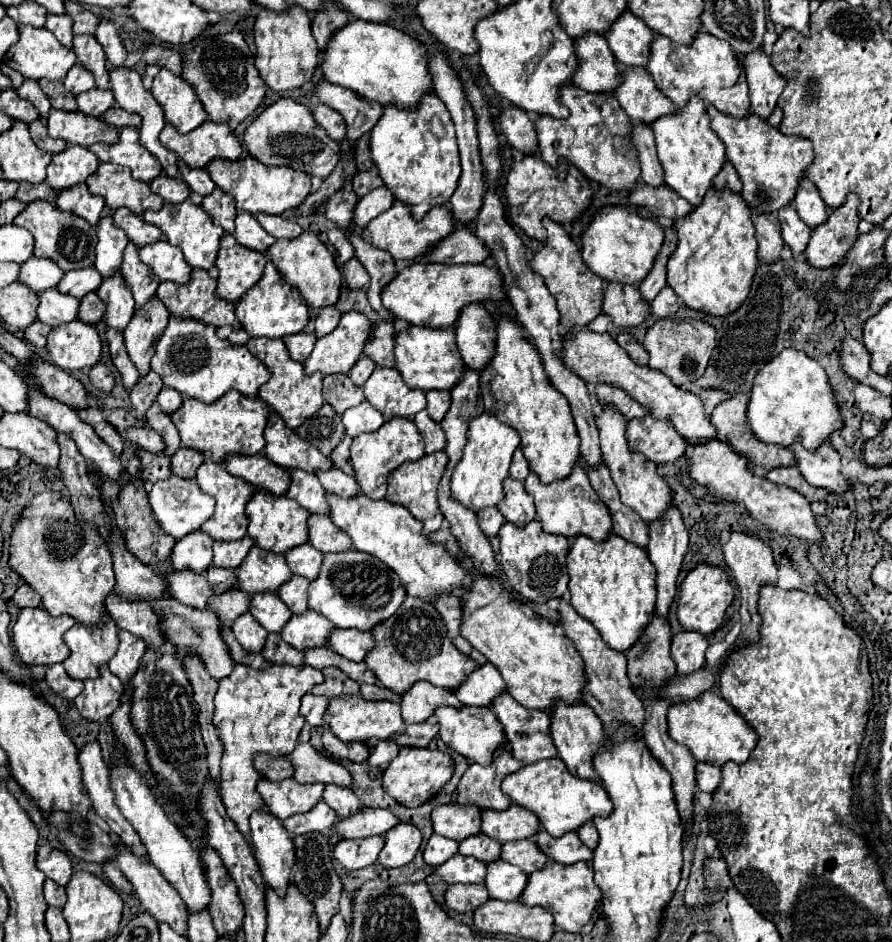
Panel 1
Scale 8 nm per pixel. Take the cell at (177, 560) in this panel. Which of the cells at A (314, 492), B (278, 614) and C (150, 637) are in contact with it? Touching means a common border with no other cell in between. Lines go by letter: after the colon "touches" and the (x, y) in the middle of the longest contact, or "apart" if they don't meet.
A: apart
B: apart
C: apart

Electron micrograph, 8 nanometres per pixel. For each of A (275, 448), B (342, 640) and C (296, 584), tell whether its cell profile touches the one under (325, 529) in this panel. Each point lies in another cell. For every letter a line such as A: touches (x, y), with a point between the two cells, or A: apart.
A: apart
B: apart
C: apart

